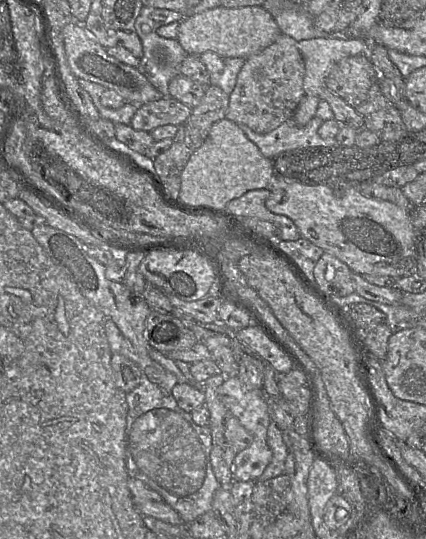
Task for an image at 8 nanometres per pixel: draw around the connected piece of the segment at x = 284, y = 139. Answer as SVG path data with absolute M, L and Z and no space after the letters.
M315 116L305 126L298 126L291 118L266 134L256 133L243 123L237 124L265 157L274 159L284 151L298 148L341 146L336 138L323 138L318 134L323 122L321 118Z

